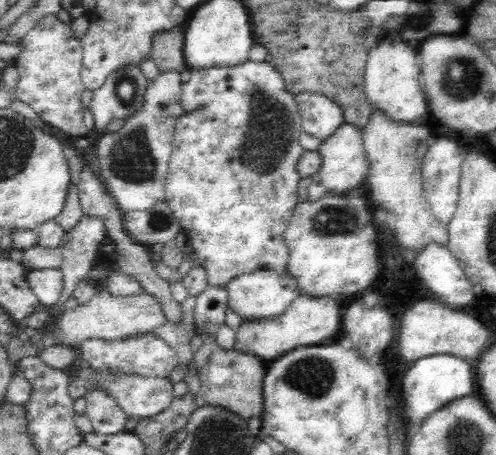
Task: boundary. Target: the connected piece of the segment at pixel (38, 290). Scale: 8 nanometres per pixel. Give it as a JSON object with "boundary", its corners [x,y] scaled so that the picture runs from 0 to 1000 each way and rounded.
{"boundary":[[[119,591],[56,593],[52,620],[77,662],[91,675],[101,675],[121,657],[127,635],[127,600]]]}

